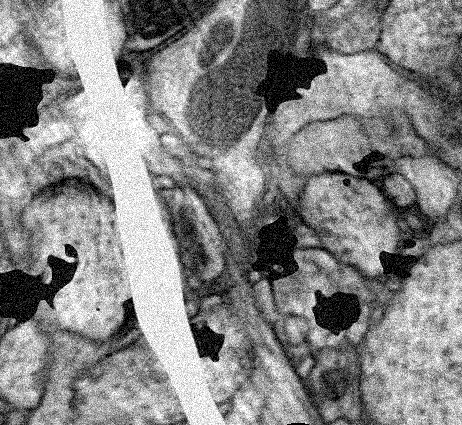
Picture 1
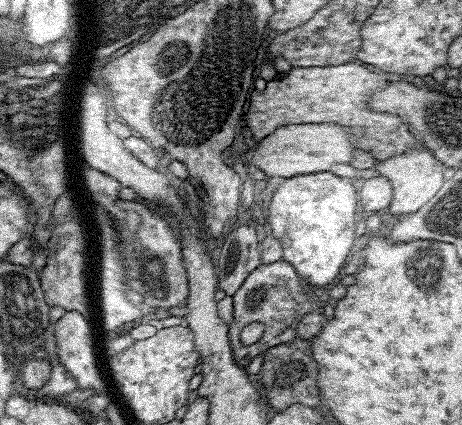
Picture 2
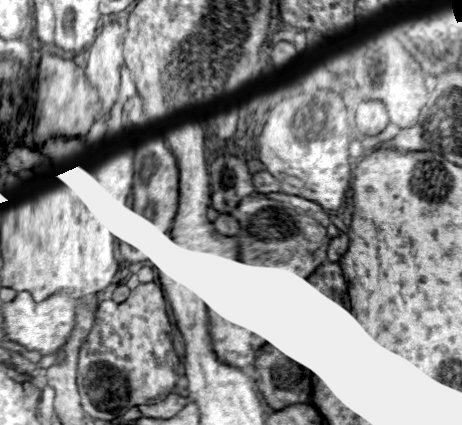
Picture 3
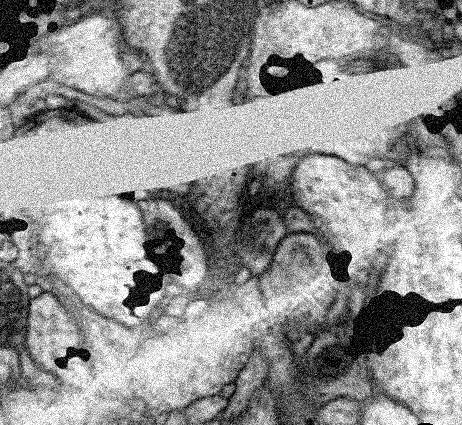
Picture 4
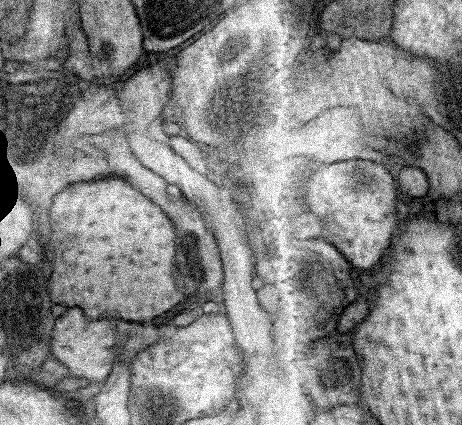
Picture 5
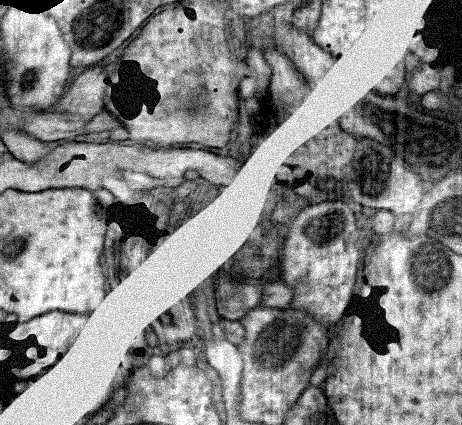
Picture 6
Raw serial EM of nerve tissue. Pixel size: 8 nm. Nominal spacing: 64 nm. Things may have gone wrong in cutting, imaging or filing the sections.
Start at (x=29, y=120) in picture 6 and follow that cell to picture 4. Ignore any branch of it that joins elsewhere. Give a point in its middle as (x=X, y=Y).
(x=28, y=70)

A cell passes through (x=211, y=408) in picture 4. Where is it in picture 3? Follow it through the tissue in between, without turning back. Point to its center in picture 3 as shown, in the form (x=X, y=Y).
(x=168, y=410)

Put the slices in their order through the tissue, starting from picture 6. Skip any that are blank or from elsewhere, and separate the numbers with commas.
6, 3, 5, 2, 1, 4

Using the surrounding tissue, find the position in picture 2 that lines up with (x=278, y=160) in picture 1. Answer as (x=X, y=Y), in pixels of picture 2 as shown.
(x=253, y=160)

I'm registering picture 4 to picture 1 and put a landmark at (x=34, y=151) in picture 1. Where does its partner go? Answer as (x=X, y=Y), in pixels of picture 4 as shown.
(x=16, y=85)

